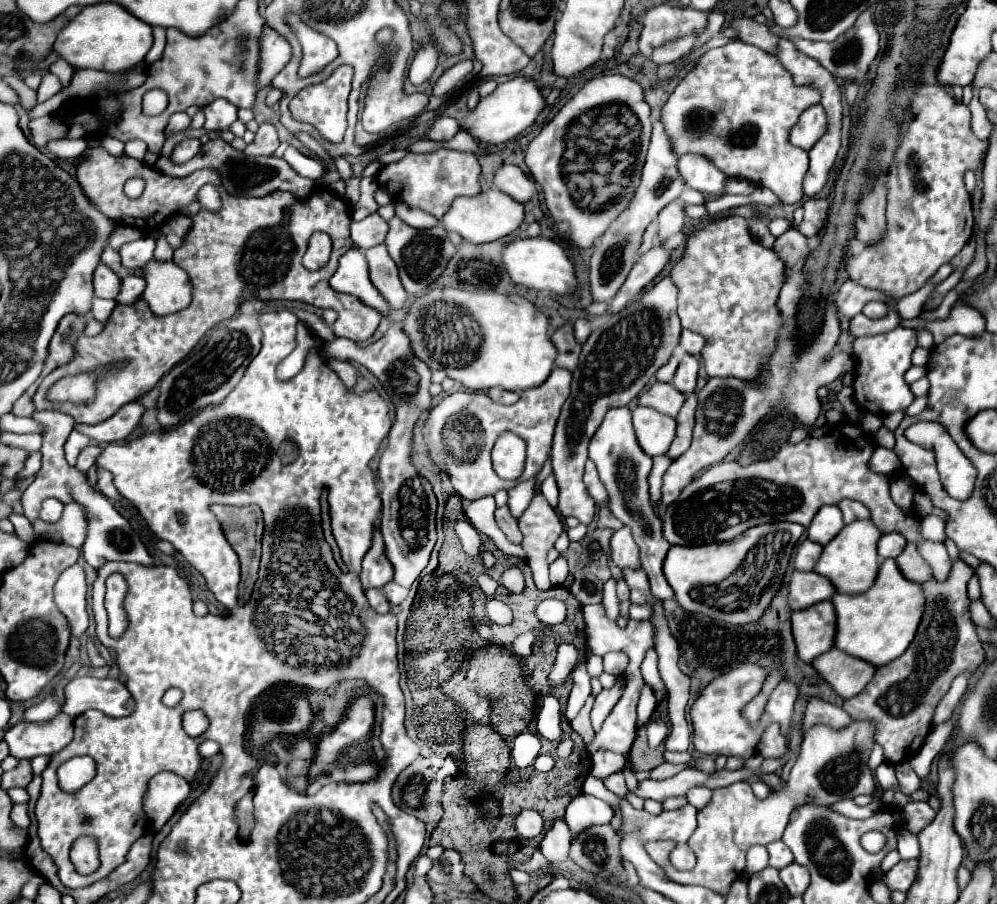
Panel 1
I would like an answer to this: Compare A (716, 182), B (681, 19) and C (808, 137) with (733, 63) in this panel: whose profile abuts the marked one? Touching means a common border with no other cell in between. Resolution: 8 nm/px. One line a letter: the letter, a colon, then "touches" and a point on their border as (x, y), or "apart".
A: touches (707, 159)
B: apart
C: touches (795, 124)

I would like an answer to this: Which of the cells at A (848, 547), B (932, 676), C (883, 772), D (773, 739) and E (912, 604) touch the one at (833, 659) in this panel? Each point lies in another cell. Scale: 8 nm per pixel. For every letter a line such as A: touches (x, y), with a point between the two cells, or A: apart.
A: apart
B: touches (864, 687)
C: apart
D: apart
E: touches (855, 656)

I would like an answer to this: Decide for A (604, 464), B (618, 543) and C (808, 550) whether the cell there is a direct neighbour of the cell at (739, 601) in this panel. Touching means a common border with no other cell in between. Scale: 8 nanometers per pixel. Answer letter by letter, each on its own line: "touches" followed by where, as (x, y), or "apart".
A: touches (664, 573)
B: apart
C: touches (794, 551)

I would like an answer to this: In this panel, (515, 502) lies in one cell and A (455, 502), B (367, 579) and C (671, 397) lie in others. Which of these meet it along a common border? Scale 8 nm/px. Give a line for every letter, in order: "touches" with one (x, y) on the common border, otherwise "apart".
A: apart
B: apart
C: apart

